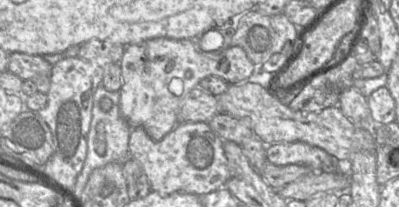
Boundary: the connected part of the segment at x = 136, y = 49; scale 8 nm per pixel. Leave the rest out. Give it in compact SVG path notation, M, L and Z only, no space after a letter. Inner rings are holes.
M158 37L125 47L119 61L122 73L120 111L131 127L141 126L154 140L163 139L178 123L180 107L188 93L209 75L237 84L250 77L254 63L239 46L221 52L203 51L199 38Z

